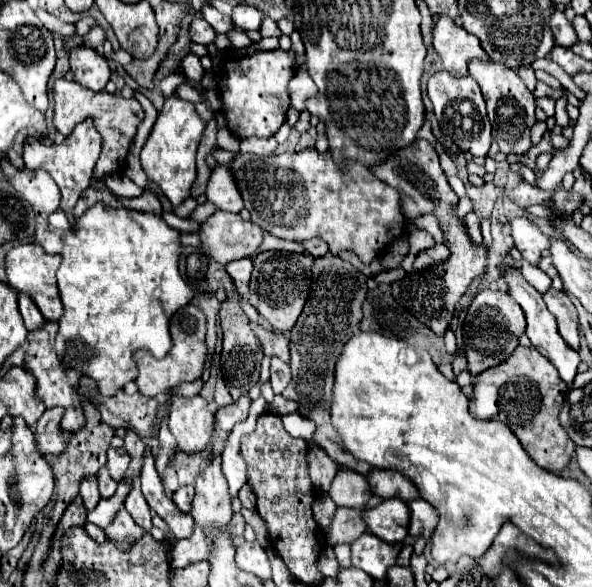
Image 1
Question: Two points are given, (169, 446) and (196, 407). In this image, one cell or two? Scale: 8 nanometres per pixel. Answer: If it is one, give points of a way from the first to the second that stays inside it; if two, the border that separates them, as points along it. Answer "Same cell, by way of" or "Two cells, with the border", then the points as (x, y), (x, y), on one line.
Two cells, with the border (168, 411), (170, 413), (169, 429), (172, 435), (174, 435), (174, 437), (176, 438), (176, 441), (181, 450)

